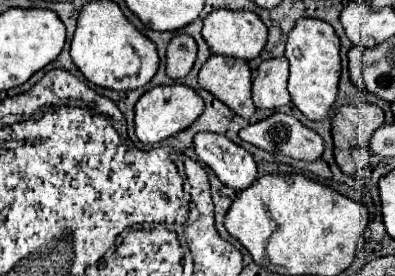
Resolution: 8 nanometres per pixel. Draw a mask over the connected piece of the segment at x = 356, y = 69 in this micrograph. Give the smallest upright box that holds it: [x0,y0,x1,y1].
[350,46,366,92]

